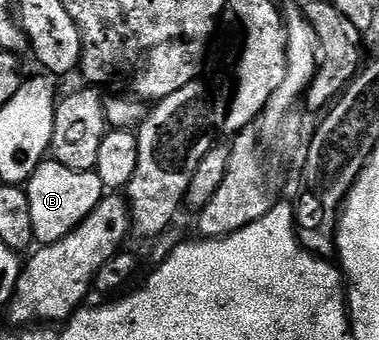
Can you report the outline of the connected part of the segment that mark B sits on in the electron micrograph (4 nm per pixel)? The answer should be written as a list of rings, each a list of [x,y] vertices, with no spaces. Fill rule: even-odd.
[[[55,160],[41,162],[32,174],[32,179],[26,183],[26,189],[30,200],[30,216],[34,219],[34,236],[40,244],[65,238],[101,205],[100,197],[106,194],[102,180],[95,172],[66,168]]]

